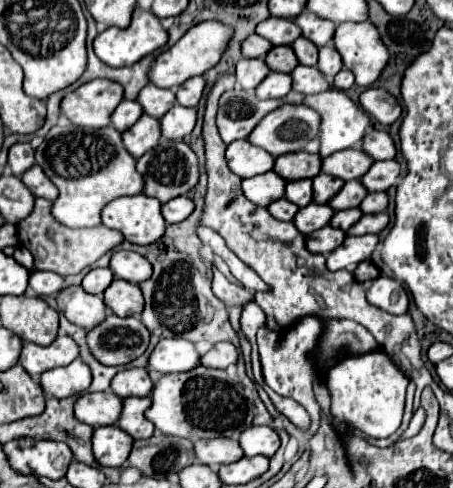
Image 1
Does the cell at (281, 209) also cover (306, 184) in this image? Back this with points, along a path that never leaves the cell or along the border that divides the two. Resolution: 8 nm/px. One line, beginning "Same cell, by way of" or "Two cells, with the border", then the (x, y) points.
Two cells, with the border (284, 197), (288, 199), (288, 201), (291, 201), (292, 203), (298, 205), (299, 208)

